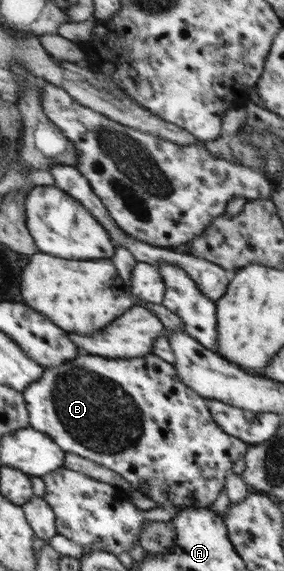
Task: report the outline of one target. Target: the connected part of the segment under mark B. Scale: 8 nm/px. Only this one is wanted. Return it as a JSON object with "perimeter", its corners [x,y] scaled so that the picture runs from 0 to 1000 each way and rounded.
{"perimeter":[[[525,620],[507,627],[426,629],[377,629],[363,623],[271,623],[271,627],[257,627],[215,637],[215,641],[162,648],[137,667],[116,669],[88,681],[85,697],[99,708],[109,748],[169,760],[232,793],[275,795],[292,802],[310,802],[370,816],[370,820],[419,827],[440,839],[454,839],[475,858],[546,876],[553,879],[549,886],[560,888],[602,886],[623,888],[623,893],[673,888],[736,891],[743,883],[771,872],[778,858],[796,855],[799,832],[820,820],[820,809],[859,800],[873,792],[873,783],[884,783],[884,778],[849,771],[849,767],[799,760],[764,743],[761,734],[750,732],[750,725],[736,718],[725,697],[651,674],[634,655],[623,653],[623,643],[613,636],[585,634],[574,627],[539,620]]]}

